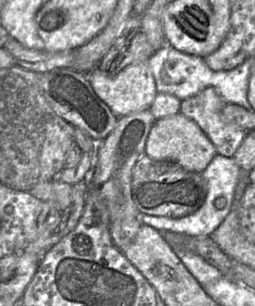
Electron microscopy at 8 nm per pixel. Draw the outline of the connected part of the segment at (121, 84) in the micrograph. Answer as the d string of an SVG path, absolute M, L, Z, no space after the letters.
M148 61L133 63L115 76L96 67L87 79L117 117L150 109L158 94Z

